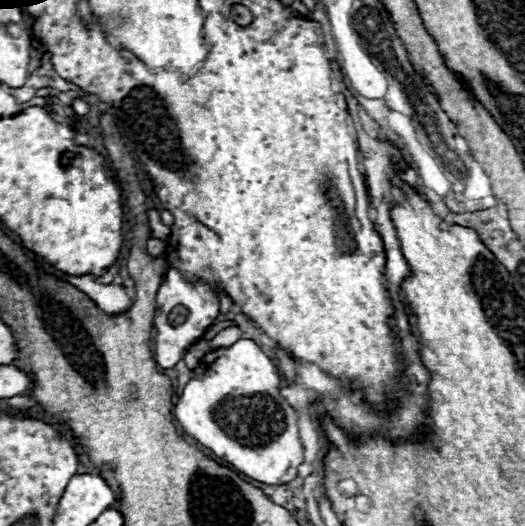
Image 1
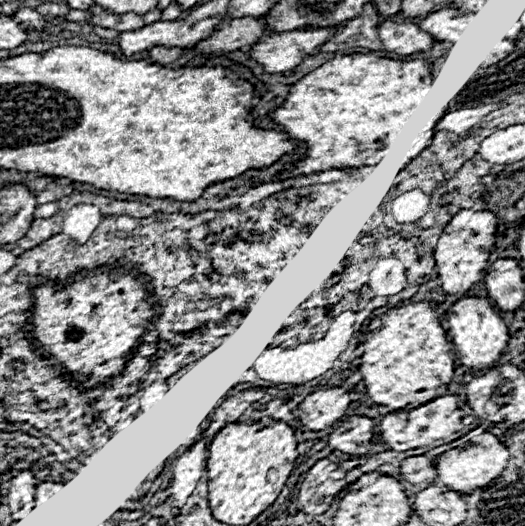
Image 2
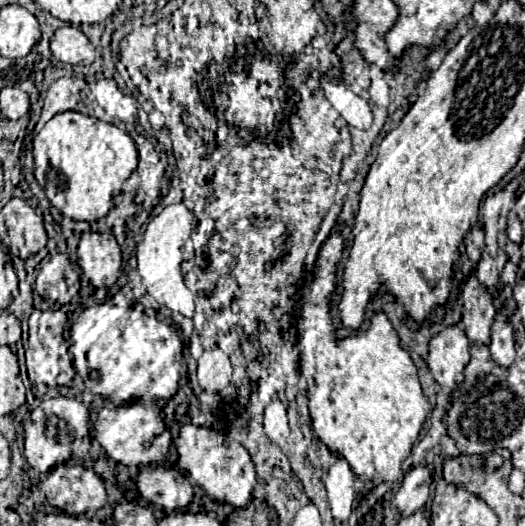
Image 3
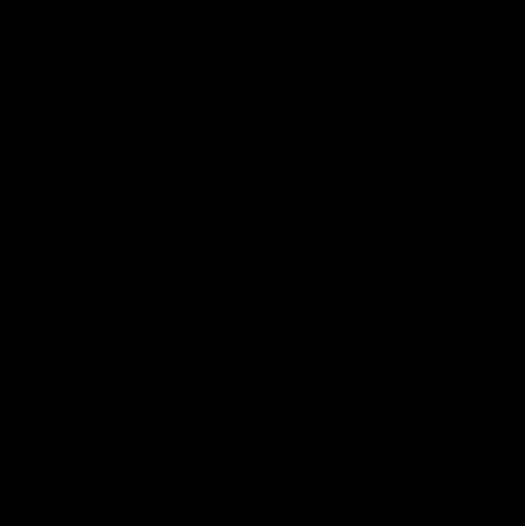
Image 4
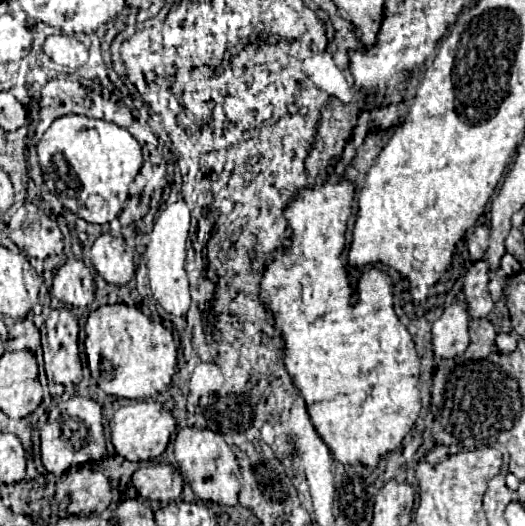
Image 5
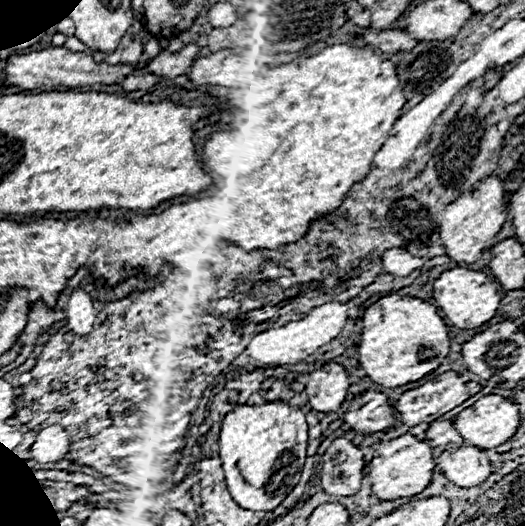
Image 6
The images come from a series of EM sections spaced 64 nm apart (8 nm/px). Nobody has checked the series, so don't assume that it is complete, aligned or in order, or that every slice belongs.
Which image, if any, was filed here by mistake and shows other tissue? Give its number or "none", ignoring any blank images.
1

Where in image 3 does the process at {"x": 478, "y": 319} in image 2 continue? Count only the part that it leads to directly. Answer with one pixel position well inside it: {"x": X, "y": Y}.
{"x": 134, "y": 436}

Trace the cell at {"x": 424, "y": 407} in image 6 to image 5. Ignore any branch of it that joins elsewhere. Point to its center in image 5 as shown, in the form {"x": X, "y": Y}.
{"x": 62, "y": 354}

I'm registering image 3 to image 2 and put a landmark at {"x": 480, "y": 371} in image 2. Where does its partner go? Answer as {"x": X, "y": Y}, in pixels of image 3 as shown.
{"x": 89, "y": 419}

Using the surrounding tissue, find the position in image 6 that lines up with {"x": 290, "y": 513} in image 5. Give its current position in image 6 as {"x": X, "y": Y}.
{"x": 477, "y": 114}

